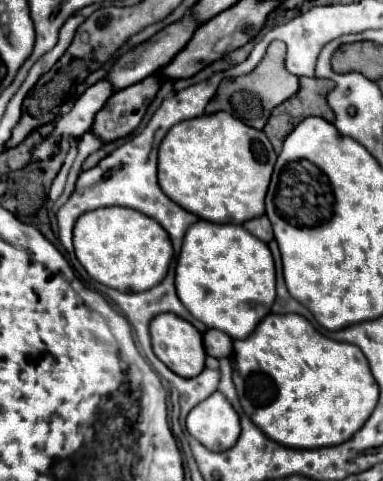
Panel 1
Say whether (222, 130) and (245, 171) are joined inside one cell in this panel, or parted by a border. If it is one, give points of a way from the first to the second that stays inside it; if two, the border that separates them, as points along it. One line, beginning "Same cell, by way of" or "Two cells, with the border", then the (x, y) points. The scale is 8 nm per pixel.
Same cell, by way of (243, 144)

